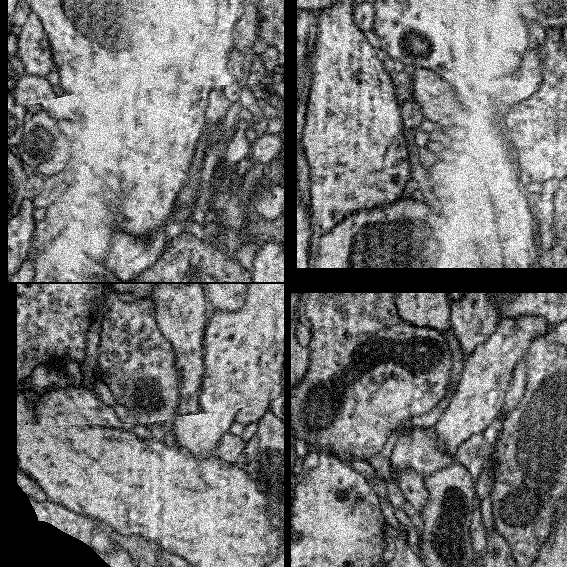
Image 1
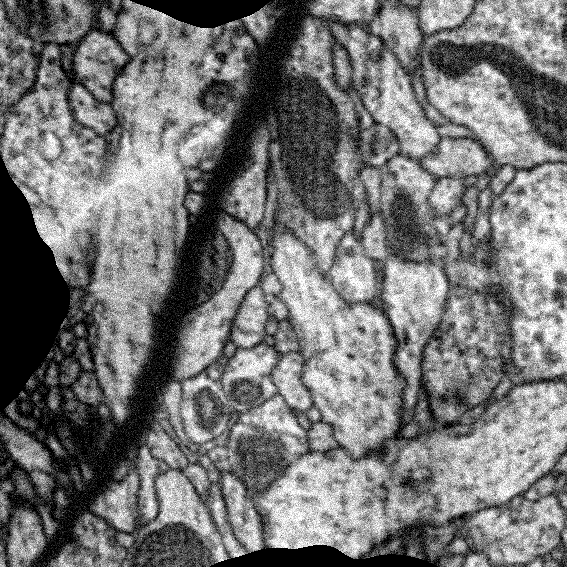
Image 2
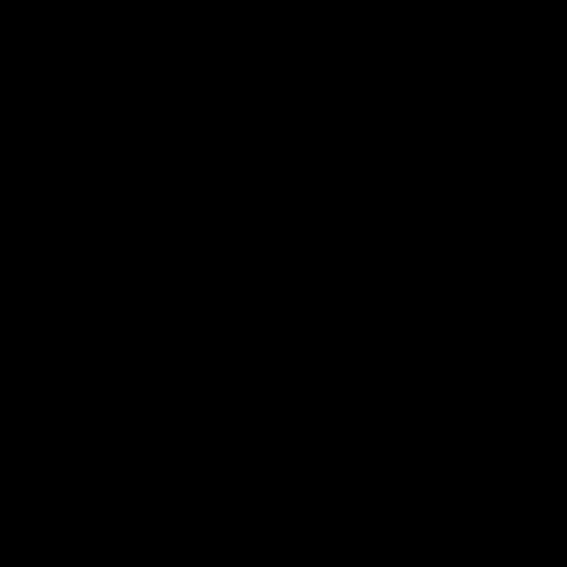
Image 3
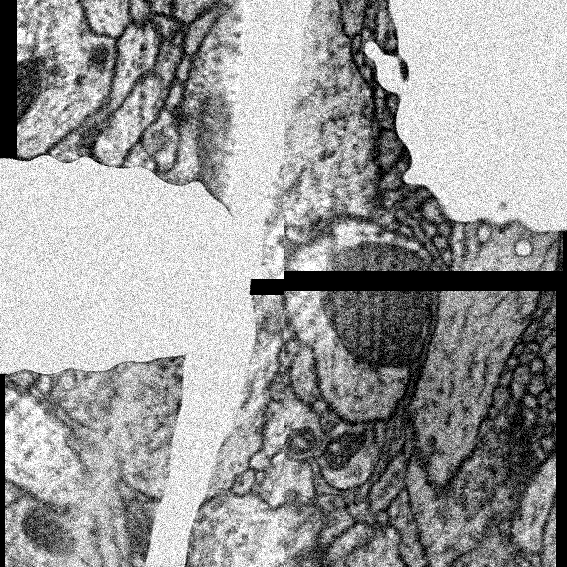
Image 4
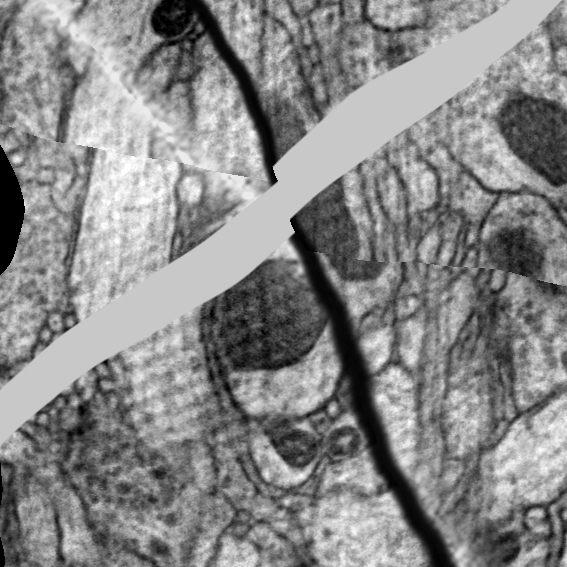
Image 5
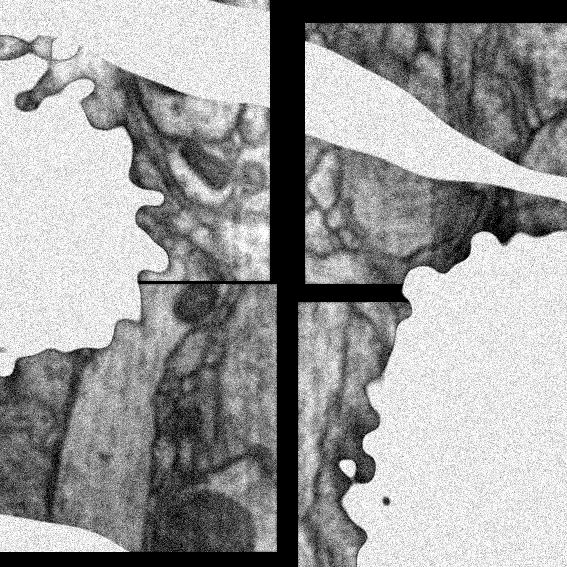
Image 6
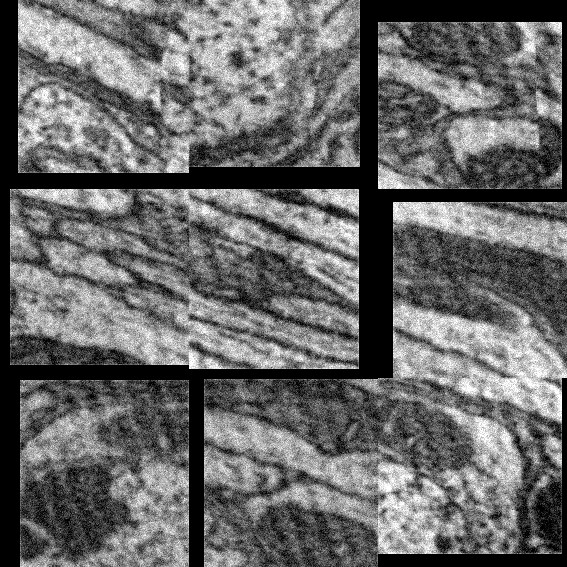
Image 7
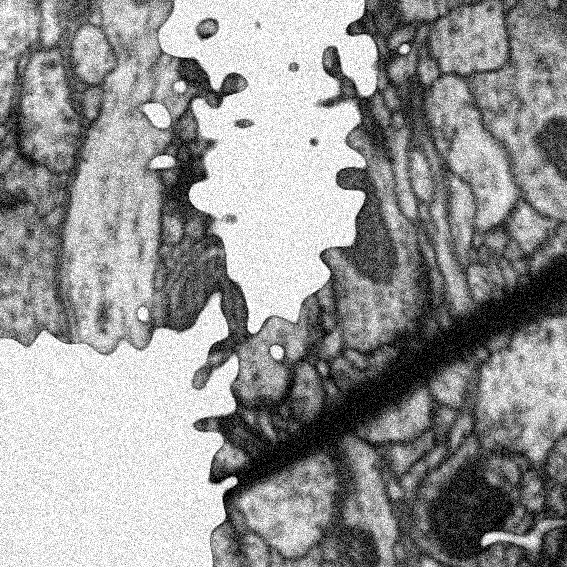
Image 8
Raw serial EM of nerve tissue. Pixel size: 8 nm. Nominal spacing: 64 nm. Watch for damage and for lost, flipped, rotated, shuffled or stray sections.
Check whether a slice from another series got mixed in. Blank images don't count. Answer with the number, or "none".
7

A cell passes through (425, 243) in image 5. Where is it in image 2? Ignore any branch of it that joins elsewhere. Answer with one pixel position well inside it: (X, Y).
(449, 193)

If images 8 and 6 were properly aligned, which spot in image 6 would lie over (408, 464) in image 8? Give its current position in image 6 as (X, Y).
(440, 262)

